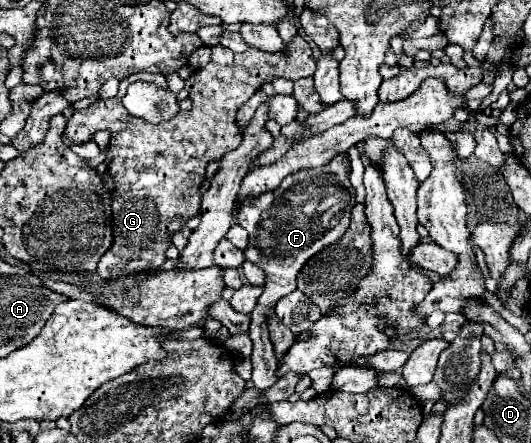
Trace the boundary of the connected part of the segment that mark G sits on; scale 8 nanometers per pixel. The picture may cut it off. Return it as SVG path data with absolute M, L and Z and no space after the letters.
M294 35L288 49L286 51L278 51L278 53L268 53L268 51L260 51L260 49L246 49L244 53L235 54L234 63L231 67L223 70L222 67L214 65L211 62L206 66L196 69L188 79L188 97L192 101L192 109L188 111L178 111L176 117L172 117L170 121L158 123L158 125L150 125L144 119L138 119L134 115L130 115L126 111L126 107L122 105L122 97L126 95L126 87L130 83L136 81L149 81L164 87L166 79L162 74L153 73L135 73L120 81L120 91L116 97L112 99L104 99L98 101L86 109L78 109L74 111L74 115L68 119L66 129L64 129L64 137L70 139L72 143L80 145L86 141L92 141L96 131L110 131L110 149L106 155L106 165L108 165L108 175L114 181L114 191L110 195L112 203L112 247L102 255L100 263L98 263L98 273L102 279L112 279L118 275L128 275L128 273L138 273L138 271L146 271L146 269L156 269L166 261L166 249L172 245L170 239L172 235L182 229L186 225L186 221L194 215L200 213L200 183L206 175L206 165L210 159L220 159L224 153L230 153L232 149L236 149L242 141L242 135L236 127L236 111L262 87L262 83L270 81L272 77L286 77L286 79L300 79L300 77L308 77L316 71L316 61L312 57L312 49L310 43L302 37L302 35Z

